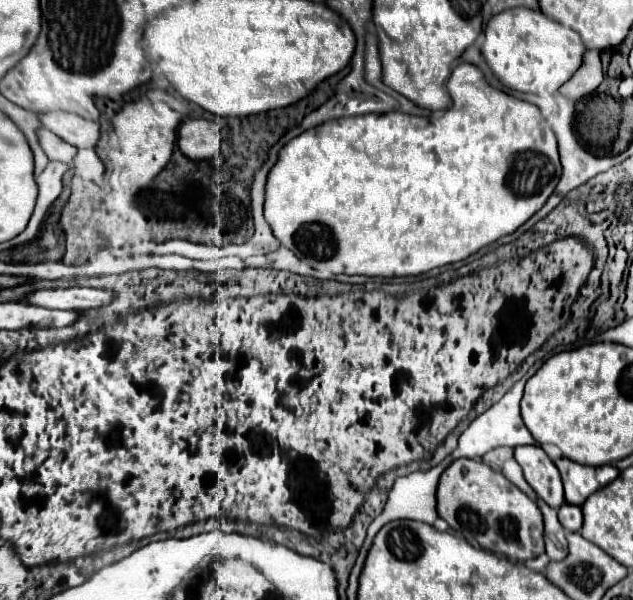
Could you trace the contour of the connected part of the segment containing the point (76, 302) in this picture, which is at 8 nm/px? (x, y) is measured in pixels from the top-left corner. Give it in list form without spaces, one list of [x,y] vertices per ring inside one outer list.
[[[56,288],[56,290],[36,290],[26,294],[24,302],[42,308],[56,310],[86,310],[94,306],[104,306],[110,302],[108,290],[96,288]]]

